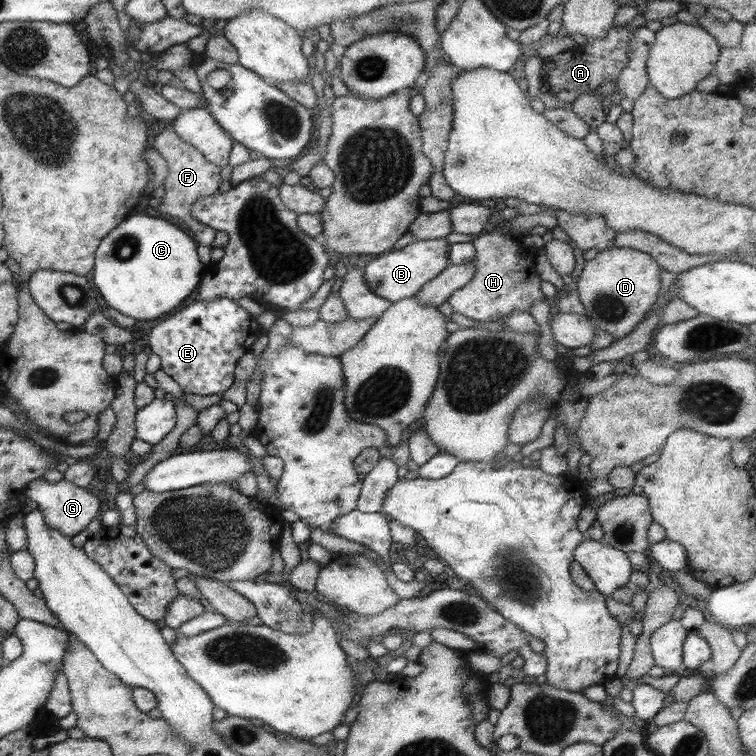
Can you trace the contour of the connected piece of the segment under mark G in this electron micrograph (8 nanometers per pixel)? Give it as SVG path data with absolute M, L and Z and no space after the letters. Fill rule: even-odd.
M39 478L27 484L23 491L27 499L37 503L37 509L41 512L45 526L57 530L59 534L63 534L67 538L84 531L87 524L97 515L99 508L99 502L94 495L87 492L85 488L71 485L64 479L56 484L49 484Z

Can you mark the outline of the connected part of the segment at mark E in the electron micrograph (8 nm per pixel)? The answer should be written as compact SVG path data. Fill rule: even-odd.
M192 298L187 308L171 314L151 328L147 344L160 359L160 369L167 373L183 393L209 396L222 394L233 384L235 364L250 351L251 344L263 334L256 319L228 298L211 301Z

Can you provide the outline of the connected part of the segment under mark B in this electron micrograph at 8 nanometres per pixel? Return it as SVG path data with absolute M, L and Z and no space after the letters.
M446 238L411 241L400 250L389 250L388 254L385 253L368 262L361 270L363 283L371 293L390 303L412 297L443 268L447 268L447 250L449 250L449 243Z

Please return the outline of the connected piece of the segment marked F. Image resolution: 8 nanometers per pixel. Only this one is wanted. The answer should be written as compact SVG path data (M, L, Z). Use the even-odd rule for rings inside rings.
M171 124L165 125L163 131L155 134L152 139L151 148L156 150L163 160L166 162L167 174L162 182L164 188L164 195L161 197L160 204L156 206L159 212L171 216L171 218L177 218L185 224L185 228L191 232L190 236L193 236L193 241L197 245L208 246L214 239L216 233L215 230L209 229L208 226L201 224L191 216L191 205L201 199L201 197L207 197L213 193L217 193L221 176L219 175L220 168L210 162L207 162L198 150L195 150L193 146L183 142L175 132Z

